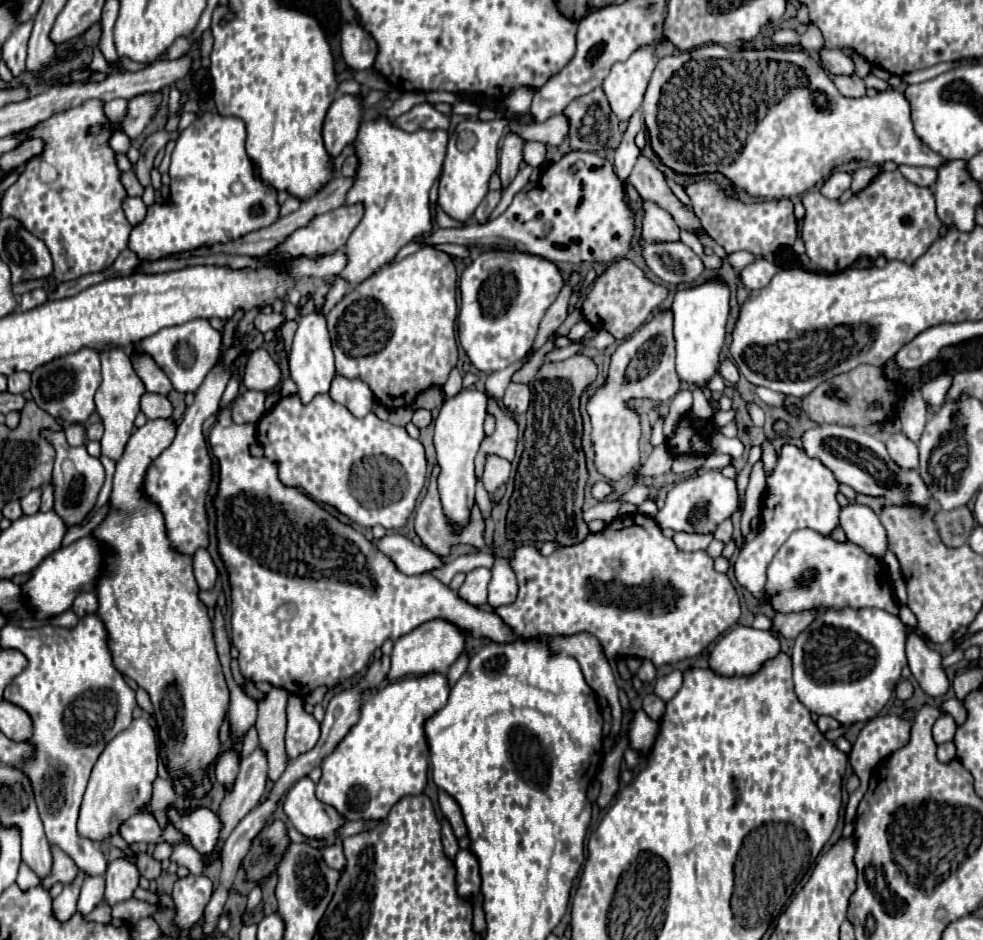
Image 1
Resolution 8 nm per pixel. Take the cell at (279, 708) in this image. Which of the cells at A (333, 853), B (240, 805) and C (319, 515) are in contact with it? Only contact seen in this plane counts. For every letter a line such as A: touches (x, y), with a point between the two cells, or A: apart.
A: apart
B: touches (266, 758)
C: touches (282, 688)

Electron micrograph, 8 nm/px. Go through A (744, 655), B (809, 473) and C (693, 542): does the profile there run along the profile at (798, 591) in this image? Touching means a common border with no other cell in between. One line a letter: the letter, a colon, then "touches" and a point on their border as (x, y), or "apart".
A: apart
B: touches (778, 550)
C: apart

